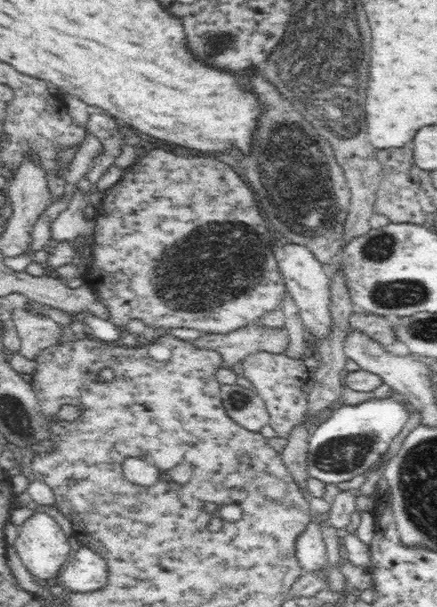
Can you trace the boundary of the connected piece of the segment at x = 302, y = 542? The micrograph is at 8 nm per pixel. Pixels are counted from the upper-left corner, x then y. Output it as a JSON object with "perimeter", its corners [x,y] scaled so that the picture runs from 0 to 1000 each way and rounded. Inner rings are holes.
{"perimeter":[[[721,848],[712,862],[684,881],[675,893],[677,918],[693,941],[721,941],[753,936],[748,908],[725,858],[741,855],[739,850]]]}

